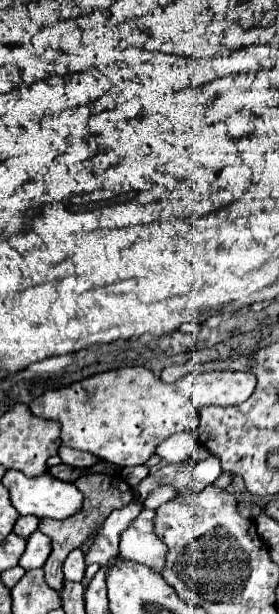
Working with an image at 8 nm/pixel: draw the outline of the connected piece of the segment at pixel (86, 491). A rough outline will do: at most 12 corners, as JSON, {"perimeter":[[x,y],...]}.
{"perimeter":[[85,474],[73,484],[85,496],[65,520],[41,518],[53,552],[43,570],[59,592],[67,554],[115,508],[133,500],[119,474]]}

